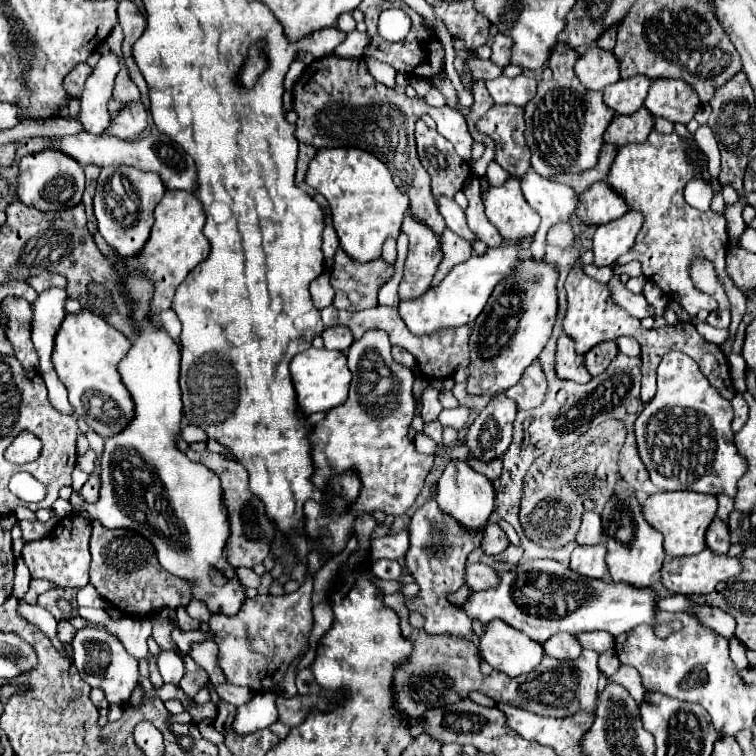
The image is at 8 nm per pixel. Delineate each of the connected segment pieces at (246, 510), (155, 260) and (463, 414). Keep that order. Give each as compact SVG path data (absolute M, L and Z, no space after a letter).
M185 450L187 458L191 458L193 462L199 462L203 466L207 466L209 470L215 470L215 474L221 480L221 490L223 490L223 506L227 508L227 518L229 518L229 526L231 526L231 538L227 538L227 562L231 562L231 566L245 566L245 568L253 568L255 564L261 564L263 558L269 554L269 542L275 534L275 526L267 520L263 504L249 492L247 488L247 470L221 454L213 454L209 450L203 452L193 452L193 450Z
M167 190L163 200L155 208L155 224L151 228L151 236L143 250L139 252L139 260L127 260L127 264L135 272L147 274L153 284L153 298L151 298L151 312L157 316L159 312L171 308L173 294L177 286L185 280L185 276L207 258L209 242L203 236L205 214L201 204L195 200L191 192L185 190Z
M459 406L459 408L455 408L455 410L443 410L443 412L439 414L439 422L441 422L443 426L451 426L451 428L455 428L455 430L461 430L461 428L467 426L469 414L471 414L471 410L469 410L469 408L463 408L463 406Z

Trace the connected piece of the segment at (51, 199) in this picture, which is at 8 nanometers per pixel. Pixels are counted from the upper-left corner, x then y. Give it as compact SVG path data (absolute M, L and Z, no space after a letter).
M41 150L37 154L29 154L19 160L19 186L17 196L27 206L33 206L37 210L65 210L73 208L81 202L81 194L85 188L85 176L79 162L73 158L67 158L65 154L57 150Z

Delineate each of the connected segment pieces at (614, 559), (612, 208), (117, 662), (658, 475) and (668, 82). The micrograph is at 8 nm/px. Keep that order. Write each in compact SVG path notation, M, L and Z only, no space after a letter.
M621 488L615 490L603 510L601 510L601 522L603 522L603 538L607 546L607 566L611 572L611 578L617 582L631 582L633 586L649 586L651 578L661 572L665 564L665 550L663 550L663 534L659 534L645 518L641 504L635 496L635 490Z
M601 180L579 196L579 204L575 212L585 224L601 226L619 218L627 210L629 210L627 202L623 202L623 198L615 194L615 190L607 190L607 182Z
M83 628L75 634L71 646L73 646L73 662L75 662L81 678L91 688L101 688L105 692L105 698L109 704L127 706L133 690L137 688L139 670L137 670L137 660L123 648L123 644L115 636L111 636L103 630Z
M683 352L665 354L657 368L657 394L645 404L639 420L635 420L635 440L639 456L651 476L651 482L659 490L697 490L703 494L727 494L735 498L737 482L747 472L747 460L741 458L733 442L733 406L725 400L703 376L697 362Z
M675 78L653 80L649 94L645 98L645 108L653 116L663 116L679 124L687 124L695 116L699 106L701 102L695 90L691 90L687 82Z

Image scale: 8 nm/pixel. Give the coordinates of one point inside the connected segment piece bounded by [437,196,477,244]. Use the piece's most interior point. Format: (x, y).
(454, 217)

